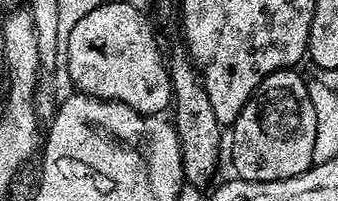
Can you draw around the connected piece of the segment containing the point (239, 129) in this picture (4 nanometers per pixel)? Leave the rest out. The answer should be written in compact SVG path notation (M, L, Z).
M297 69L277 70L267 76L258 85L256 92L244 104L238 119L232 124L234 139L229 139L228 154L234 161L233 173L244 180L253 182L271 182L277 178L300 176L315 165L312 160L312 144L316 144L316 108L308 96L307 79L298 75Z

